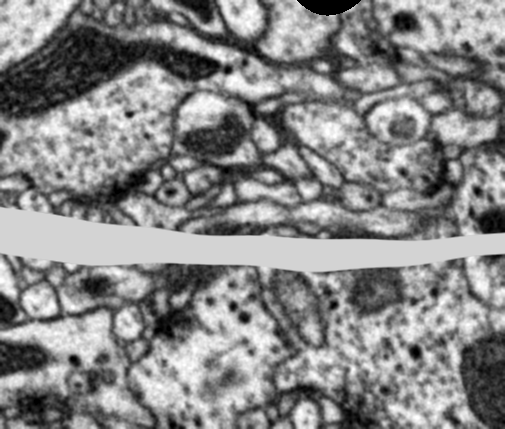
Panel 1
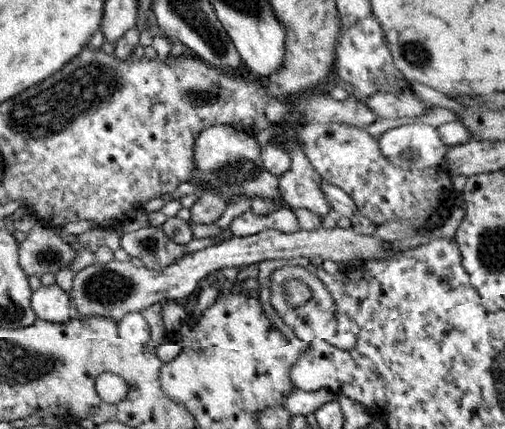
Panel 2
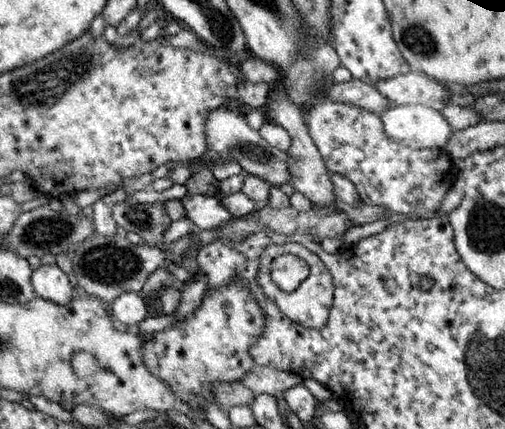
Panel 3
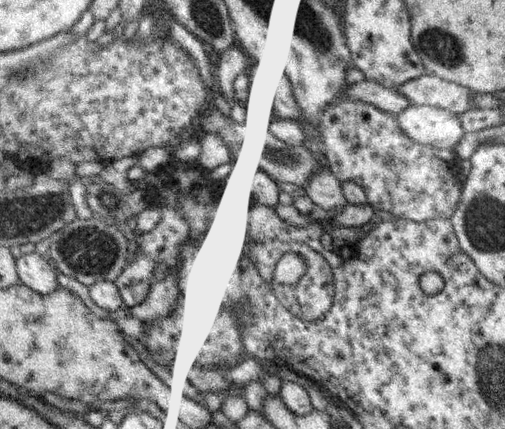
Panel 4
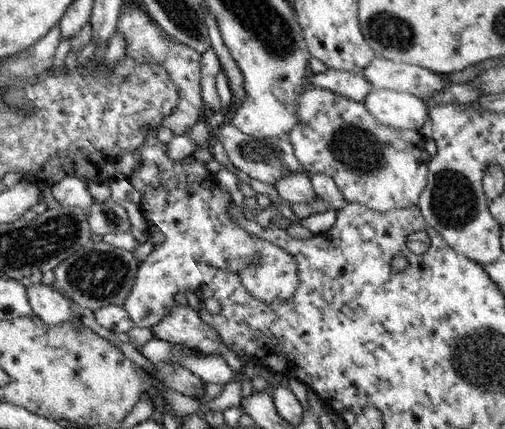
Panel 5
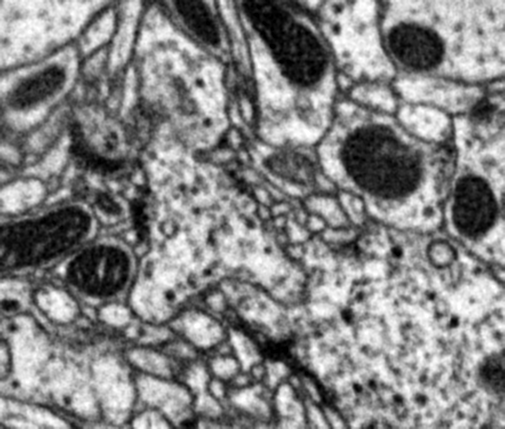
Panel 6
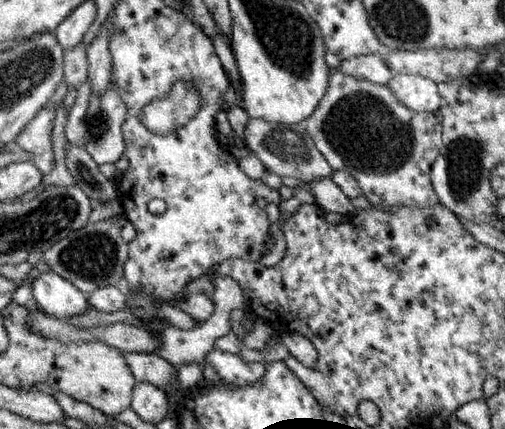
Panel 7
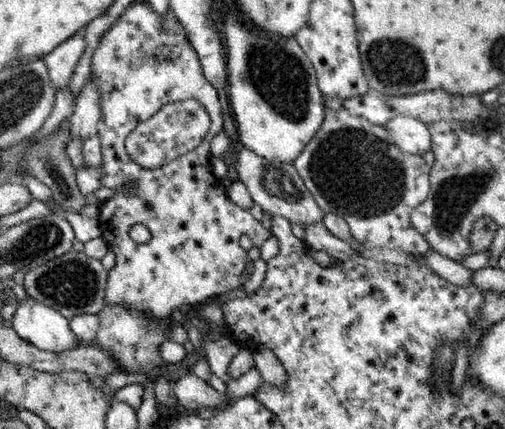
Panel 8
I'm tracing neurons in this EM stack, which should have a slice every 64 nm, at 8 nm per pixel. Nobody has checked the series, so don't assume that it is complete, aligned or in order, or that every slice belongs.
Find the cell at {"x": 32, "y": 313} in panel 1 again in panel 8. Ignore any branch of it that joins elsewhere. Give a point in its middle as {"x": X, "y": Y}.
{"x": 36, "y": 323}

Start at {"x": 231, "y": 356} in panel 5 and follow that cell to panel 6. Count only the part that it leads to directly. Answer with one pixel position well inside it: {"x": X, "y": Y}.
{"x": 205, "y": 334}

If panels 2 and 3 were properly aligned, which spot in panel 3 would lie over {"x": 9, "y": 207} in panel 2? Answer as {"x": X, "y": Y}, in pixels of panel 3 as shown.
{"x": 8, "y": 181}

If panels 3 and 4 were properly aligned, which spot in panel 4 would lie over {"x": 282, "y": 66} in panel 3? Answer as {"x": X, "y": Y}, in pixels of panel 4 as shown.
{"x": 292, "y": 63}

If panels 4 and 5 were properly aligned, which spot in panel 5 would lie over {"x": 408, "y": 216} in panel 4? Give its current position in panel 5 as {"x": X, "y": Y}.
{"x": 374, "y": 200}

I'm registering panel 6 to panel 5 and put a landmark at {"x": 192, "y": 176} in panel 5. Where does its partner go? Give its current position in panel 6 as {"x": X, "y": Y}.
{"x": 214, "y": 187}

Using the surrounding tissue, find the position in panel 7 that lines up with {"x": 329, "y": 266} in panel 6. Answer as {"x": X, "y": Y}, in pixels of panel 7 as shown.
{"x": 322, "y": 240}

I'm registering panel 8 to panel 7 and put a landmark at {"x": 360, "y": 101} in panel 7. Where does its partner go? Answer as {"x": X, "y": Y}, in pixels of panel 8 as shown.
{"x": 348, "y": 140}

